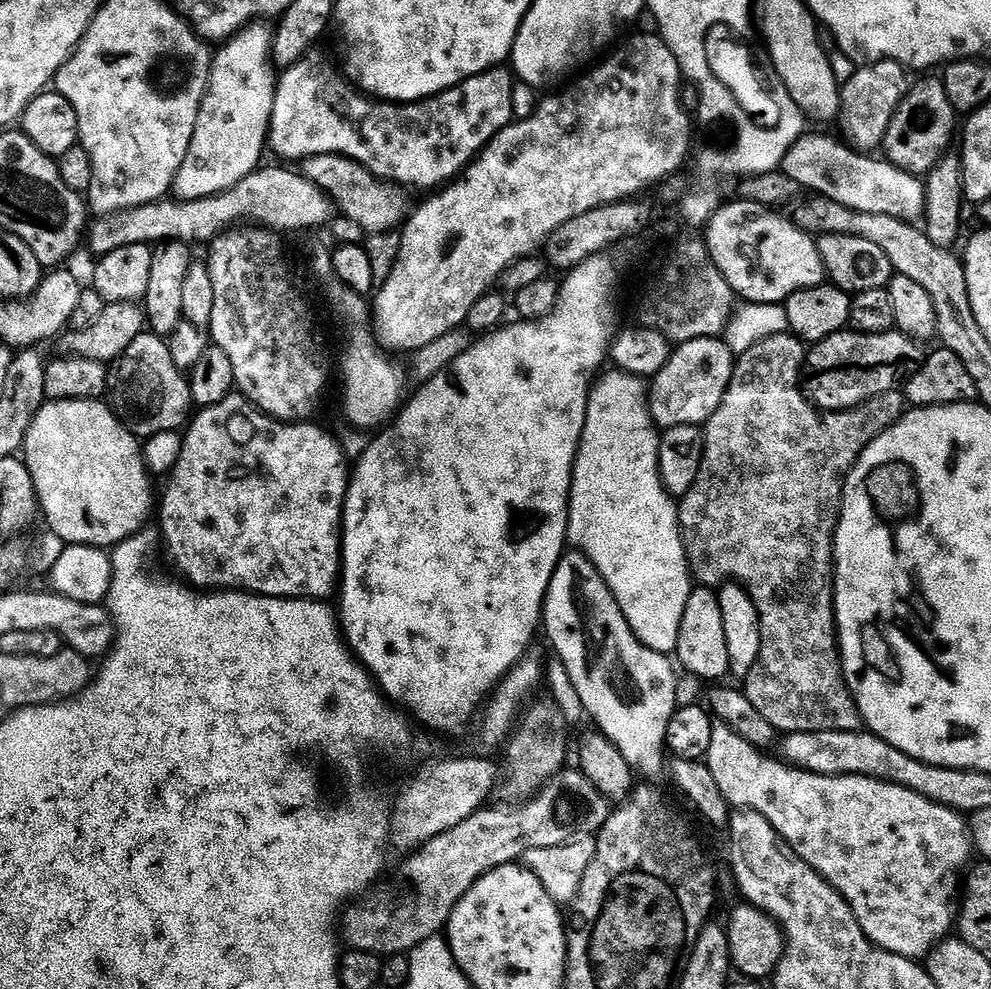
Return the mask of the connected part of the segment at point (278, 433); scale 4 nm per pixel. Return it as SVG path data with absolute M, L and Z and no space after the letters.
M233 394L209 408L199 409L191 417L183 433L184 445L178 462L167 477L168 489L164 501L159 501L158 516L161 516L159 535L162 544L172 555L172 564L181 572L179 575L197 590L243 590L254 592L257 596L285 596L289 602L301 598L323 601L337 591L342 580L342 521L344 518L344 499L348 496L350 479L350 460L344 448L324 428L312 424L316 422L285 422L260 411L247 396Z

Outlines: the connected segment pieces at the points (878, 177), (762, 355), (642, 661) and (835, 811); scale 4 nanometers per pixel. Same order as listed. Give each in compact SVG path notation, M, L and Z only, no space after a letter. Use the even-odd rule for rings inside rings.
M806 132L791 145L780 170L798 182L801 189L824 196L858 213L886 214L887 217L915 224L925 217L926 188L921 177L844 144L822 134Z
M791 331L776 333L764 337L756 345L745 352L741 352L735 361L730 378L730 386L722 398L722 406L714 410L707 424L702 428L704 453L702 466L698 470L698 478L694 478L694 486L682 497L679 497L680 510L680 535L684 537L685 549L693 553L704 552L704 572L710 579L724 580L733 576L733 581L739 582L747 588L752 597L754 606L758 610L760 619L760 633L762 646L758 654L758 662L752 667L751 672L742 680L744 696L753 703L753 706L776 728L777 733L789 734L794 732L814 731L861 731L862 721L856 700L848 689L848 679L844 677L844 662L840 658L840 641L836 630L836 597L834 595L834 557L836 555L836 525L840 522L840 506L844 499L844 481L852 467L859 460L867 444L879 436L885 428L900 419L906 408L906 401L899 391L887 392L867 404L851 408L845 412L821 411L809 402L804 395L802 387L801 370L806 364L806 344L799 336Z
M570 550L560 557L544 595L541 621L543 633L558 654L585 712L592 716L593 725L618 746L639 775L656 778L652 776L664 772L669 722L680 702L677 669L665 653L650 650L633 634L613 591L583 552ZM574 573L583 578L584 594L598 611L596 660L590 660L586 636L577 619Z
M716 722L712 726L712 737L710 738L710 750L706 757L706 763L710 770L710 774L714 776L714 780L718 784L718 790L728 801L733 809L750 808L762 814L762 818L766 818L774 826L776 833L781 836L784 841L790 845L798 855L807 862L809 866L824 877L828 883L844 896L844 901L850 906L850 910L854 914L854 918L858 918L858 922L862 926L862 930L869 938L877 944L878 947L893 952L899 956L905 956L907 960L917 962L923 961L928 953L949 935L948 932L954 928L954 904L952 908L952 879L955 878L956 872L963 873L966 864L973 863L974 857L974 841L970 831L970 824L961 813L954 808L939 804L938 801L928 800L915 790L906 787L904 784L897 784L895 780L889 778L881 778L878 776L825 776L822 773L805 771L800 767L785 762L783 759L771 760L768 754L761 749L752 745L746 736L740 736L739 733L725 722Z

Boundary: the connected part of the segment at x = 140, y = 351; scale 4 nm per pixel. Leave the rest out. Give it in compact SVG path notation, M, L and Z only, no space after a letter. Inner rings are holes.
M151 330L134 338L115 361L108 374L108 392L112 396L110 407L120 423L131 425L144 438L183 429L194 408L189 377L174 364L169 341Z

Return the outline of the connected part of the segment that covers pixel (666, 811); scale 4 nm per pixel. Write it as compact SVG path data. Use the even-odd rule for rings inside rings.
M644 782L641 788L640 785L633 787L627 799L611 809L607 822L595 833L594 839L600 856L594 854L594 858L604 860L604 864L608 864L608 868L616 868L616 872L620 872L620 868L627 868L629 872L639 870L669 881L678 890L681 901L686 902L687 943L693 946L711 917L708 915L716 900L716 892L712 889L712 883L716 880L716 868L708 861L708 852L704 849L703 842L694 836L691 822L668 801L668 796L662 789L655 788L652 784L655 783ZM652 838L660 838L660 858L650 858L650 846L656 846L652 844Z

